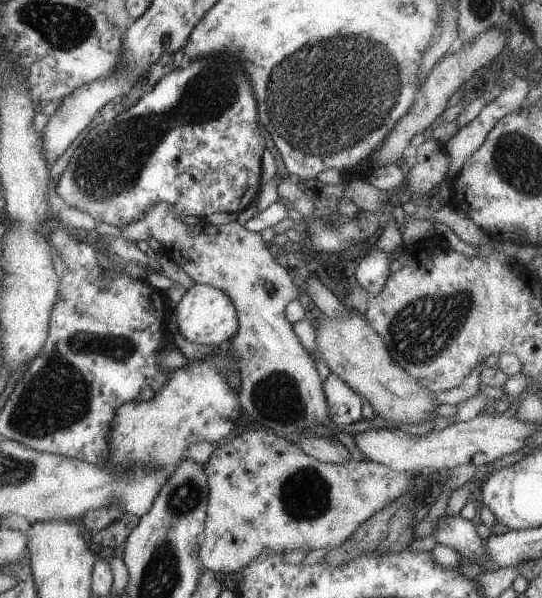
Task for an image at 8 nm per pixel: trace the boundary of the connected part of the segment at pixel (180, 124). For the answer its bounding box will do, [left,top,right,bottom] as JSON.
[59,56,266,228]

